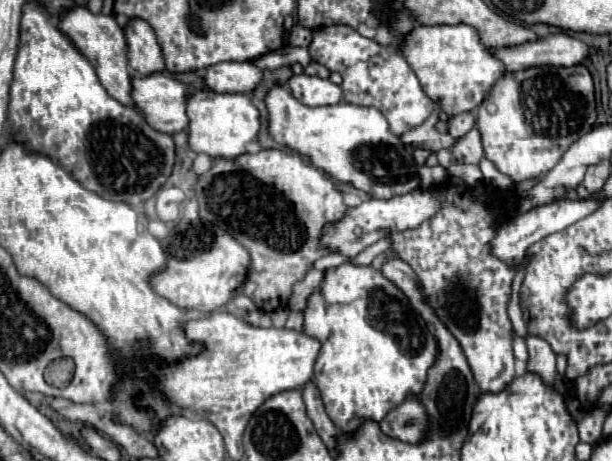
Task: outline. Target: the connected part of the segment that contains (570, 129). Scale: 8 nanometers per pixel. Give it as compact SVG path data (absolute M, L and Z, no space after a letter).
M583 64L569 68L563 66L533 66L517 74L505 72L491 88L487 98L479 104L477 130L481 132L481 142L485 156L513 182L523 182L529 178L545 176L561 158L561 154L583 134L595 126L595 88L589 70Z

